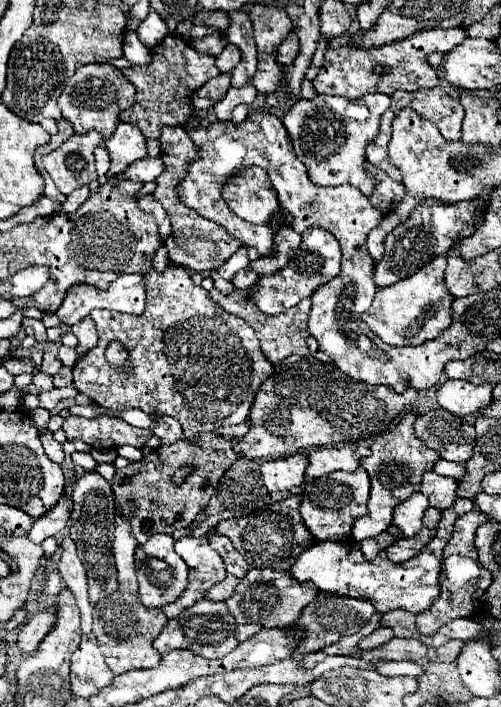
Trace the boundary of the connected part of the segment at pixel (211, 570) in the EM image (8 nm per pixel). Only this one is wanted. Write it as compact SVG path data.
M186 536L186 538L176 540L174 548L182 556L182 560L188 564L190 572L188 572L188 588L186 588L184 596L180 596L180 600L176 600L176 604L164 606L164 614L168 618L176 618L180 612L190 608L196 600L204 598L206 592L214 584L222 582L226 576L224 560L220 558L220 554L216 554L210 548L208 538Z

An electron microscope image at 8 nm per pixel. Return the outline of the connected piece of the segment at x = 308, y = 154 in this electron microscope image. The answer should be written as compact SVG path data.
M318 94L312 100L300 98L284 116L284 126L294 146L298 160L308 168L308 178L316 186L352 184L364 196L370 196L376 178L364 172L366 146L380 132L380 118L388 110L390 98L386 94L368 94L362 100L348 100L340 96Z

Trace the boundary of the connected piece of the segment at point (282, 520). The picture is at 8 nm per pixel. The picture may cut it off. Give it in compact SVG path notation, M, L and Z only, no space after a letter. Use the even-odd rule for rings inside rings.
M290 496L282 502L268 506L258 514L240 520L224 520L216 526L216 534L228 536L230 542L248 560L250 566L288 570L292 566L292 560L296 560L296 556L304 552L304 548L316 544L316 538L308 532L308 528L304 528L304 520L298 512L298 504L300 504L300 496Z

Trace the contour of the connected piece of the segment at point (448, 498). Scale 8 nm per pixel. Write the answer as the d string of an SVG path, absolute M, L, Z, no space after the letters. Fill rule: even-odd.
M426 472L424 480L420 484L420 492L424 496L428 496L430 506L436 508L436 510L440 510L440 512L444 512L450 506L454 506L456 498L458 498L456 496L456 488L458 488L456 480L440 476L436 472Z

